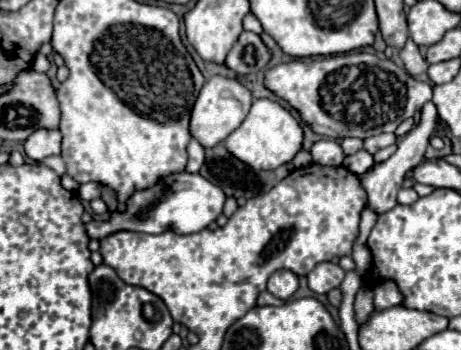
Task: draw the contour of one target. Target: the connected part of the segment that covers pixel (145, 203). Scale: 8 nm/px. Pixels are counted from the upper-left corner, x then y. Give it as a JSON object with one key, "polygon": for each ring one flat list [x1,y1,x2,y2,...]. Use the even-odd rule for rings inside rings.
{"polygon":[[188,171,168,175,160,179,154,187,136,191,128,201,124,213,114,211,110,219,94,219,86,225,86,233,90,239,104,239,114,231,142,231,142,233,198,233,206,229,218,215,222,215,226,195,220,187,212,185,202,175,192,175]]}

